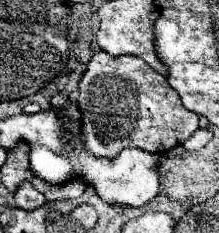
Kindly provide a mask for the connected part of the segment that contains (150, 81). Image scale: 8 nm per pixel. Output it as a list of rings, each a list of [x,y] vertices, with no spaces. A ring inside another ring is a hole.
[[[104,51],[96,53],[80,79],[78,89],[84,145],[96,157],[112,159],[126,147],[166,153],[168,149],[182,145],[198,129],[198,115],[184,109],[176,91],[168,87],[166,77],[138,57],[110,57]]]

